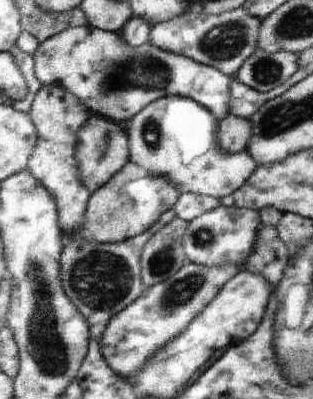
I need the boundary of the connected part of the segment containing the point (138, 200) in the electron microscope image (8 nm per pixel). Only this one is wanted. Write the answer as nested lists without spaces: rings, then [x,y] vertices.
[[[128,162],[119,174],[89,196],[84,223],[76,237],[90,243],[119,243],[131,239],[150,229],[162,213],[176,204],[180,195],[164,175],[148,175],[142,167]]]

